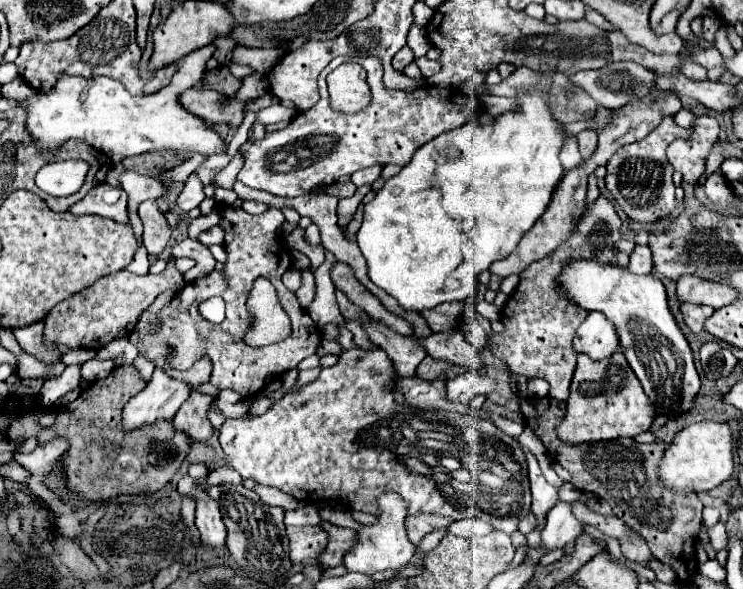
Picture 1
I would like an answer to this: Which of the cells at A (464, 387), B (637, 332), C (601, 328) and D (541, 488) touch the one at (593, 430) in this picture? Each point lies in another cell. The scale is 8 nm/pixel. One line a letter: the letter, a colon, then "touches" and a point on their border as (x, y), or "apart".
A: apart
B: touches (639, 381)
C: touches (596, 359)
D: apart

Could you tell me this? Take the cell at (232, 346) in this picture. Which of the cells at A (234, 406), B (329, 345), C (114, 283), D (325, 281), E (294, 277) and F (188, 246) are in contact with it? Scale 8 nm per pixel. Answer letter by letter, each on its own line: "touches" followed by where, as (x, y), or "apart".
A: touches (237, 392)
B: touches (317, 346)
C: touches (138, 318)
D: touches (312, 318)
E: touches (284, 284)
F: touches (199, 278)

